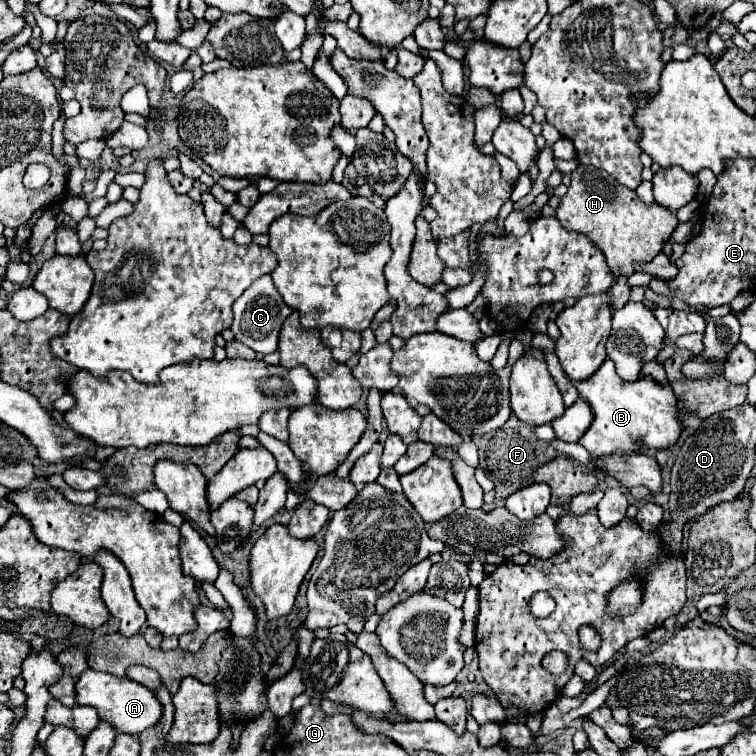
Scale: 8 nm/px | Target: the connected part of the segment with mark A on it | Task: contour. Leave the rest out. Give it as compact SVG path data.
M87 668L87 672L83 672L75 682L75 702L79 706L93 706L101 720L109 722L117 732L125 734L143 732L145 728L157 724L159 716L163 714L161 704L151 690L135 684L129 678L117 678L107 672L95 672L91 668Z

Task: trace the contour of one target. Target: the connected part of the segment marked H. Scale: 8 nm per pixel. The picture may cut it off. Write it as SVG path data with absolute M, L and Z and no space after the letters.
M579 164L579 168L571 174L571 186L561 198L557 220L563 224L563 228L585 234L603 252L613 278L629 278L635 262L653 260L679 224L671 210L659 204L647 206L637 198L635 192L613 180L613 176L607 172L583 164Z

